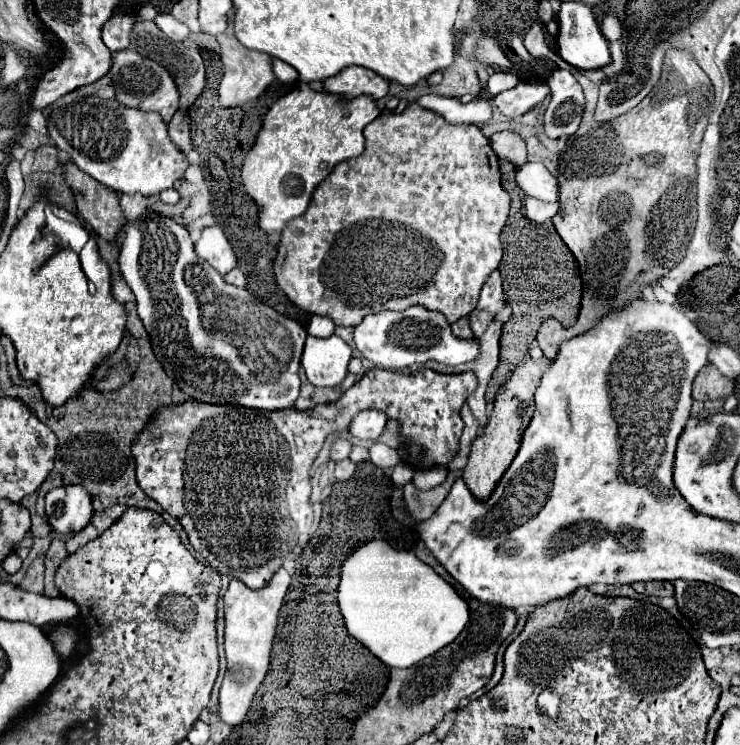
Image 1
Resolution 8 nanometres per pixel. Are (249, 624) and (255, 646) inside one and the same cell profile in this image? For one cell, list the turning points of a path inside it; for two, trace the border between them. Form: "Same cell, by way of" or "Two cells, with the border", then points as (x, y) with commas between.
Same cell, by way of (249, 635)

